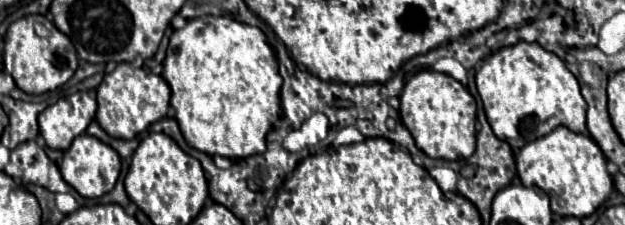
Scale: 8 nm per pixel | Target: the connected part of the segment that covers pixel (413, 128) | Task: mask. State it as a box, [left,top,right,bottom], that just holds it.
[399,69,475,159]

